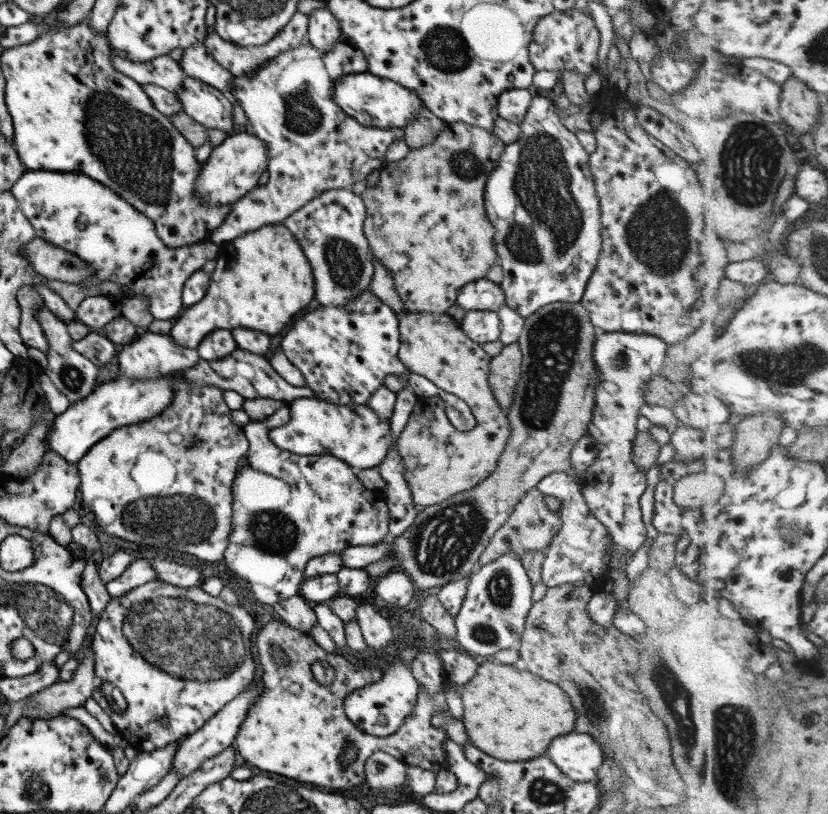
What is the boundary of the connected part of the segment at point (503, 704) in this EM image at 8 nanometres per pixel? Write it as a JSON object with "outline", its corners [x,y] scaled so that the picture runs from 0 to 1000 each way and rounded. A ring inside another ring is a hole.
{"outline":[[[592,810],[580,812],[574,828],[557,848],[557,865],[557,887],[564,909],[599,934],[634,935],[653,930],[665,907],[693,896],[692,870],[678,845],[644,830],[628,817],[595,814]]]}

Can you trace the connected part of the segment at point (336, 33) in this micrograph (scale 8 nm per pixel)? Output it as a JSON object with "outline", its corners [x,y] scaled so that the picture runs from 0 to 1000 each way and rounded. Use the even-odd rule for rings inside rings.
{"outline":[[[395,9],[380,10],[380,14],[373,15],[372,20],[368,49],[383,63],[388,63],[388,66],[393,66],[412,42],[407,23]]]}

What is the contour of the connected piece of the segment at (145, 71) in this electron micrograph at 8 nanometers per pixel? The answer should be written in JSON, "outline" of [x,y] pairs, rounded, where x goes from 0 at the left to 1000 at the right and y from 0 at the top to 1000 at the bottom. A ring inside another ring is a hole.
{"outline":[[[135,65],[134,80],[169,104],[190,104],[208,114],[219,111],[221,106],[223,91],[215,76],[208,74],[203,68],[190,69],[175,76],[161,76],[144,71],[141,66]]]}

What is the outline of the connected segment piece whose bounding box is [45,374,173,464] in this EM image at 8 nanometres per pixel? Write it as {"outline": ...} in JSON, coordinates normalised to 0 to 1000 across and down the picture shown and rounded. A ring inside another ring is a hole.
{"outline":[[[203,459],[185,468],[161,468],[141,462],[133,469],[117,472],[105,486],[85,494],[74,507],[68,509],[54,534],[56,553],[64,553],[82,569],[92,569],[112,545],[129,536],[136,527],[169,520],[204,500],[209,482]]]}

